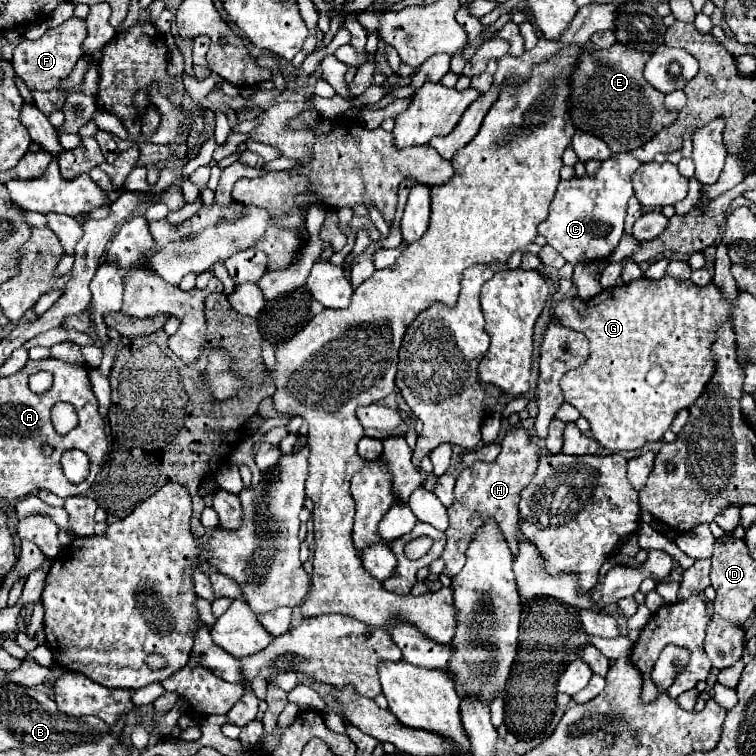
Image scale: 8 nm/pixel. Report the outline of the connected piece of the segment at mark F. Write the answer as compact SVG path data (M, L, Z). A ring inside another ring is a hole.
M72 16L64 24L46 30L46 34L38 40L22 40L14 48L14 56L12 56L14 72L26 82L26 86L30 90L58 88L60 80L64 80L64 76L68 76L68 72L72 70L72 64L76 64L76 60L82 56L80 46L84 42L84 38L86 38L86 22Z

